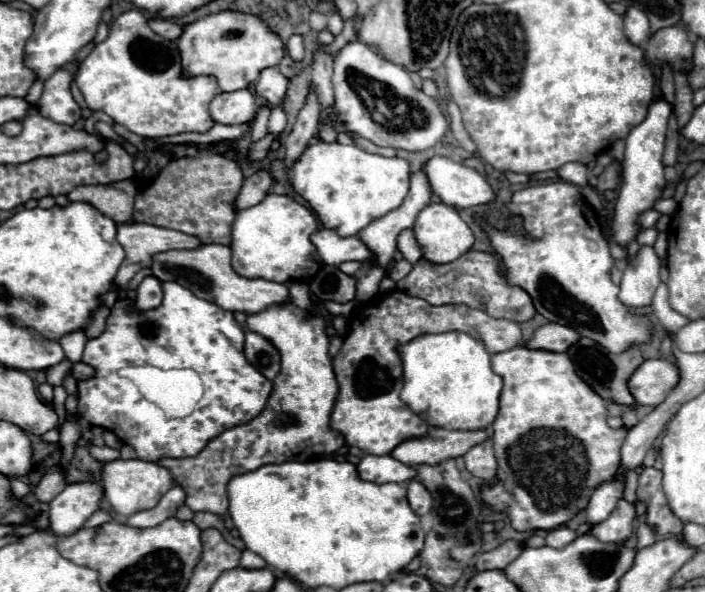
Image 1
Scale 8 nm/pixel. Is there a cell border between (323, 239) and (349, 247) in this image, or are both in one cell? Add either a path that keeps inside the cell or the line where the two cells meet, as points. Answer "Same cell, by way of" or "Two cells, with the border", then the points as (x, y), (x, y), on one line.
Same cell, by way of (335, 247)

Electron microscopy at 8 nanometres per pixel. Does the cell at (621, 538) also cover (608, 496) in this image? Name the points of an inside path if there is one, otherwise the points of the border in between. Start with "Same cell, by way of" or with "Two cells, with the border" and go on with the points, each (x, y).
Two cells, with the border (592, 529), (595, 526), (598, 526), (601, 522), (607, 520), (607, 518), (615, 511), (615, 508), (617, 507), (619, 500), (623, 498)

